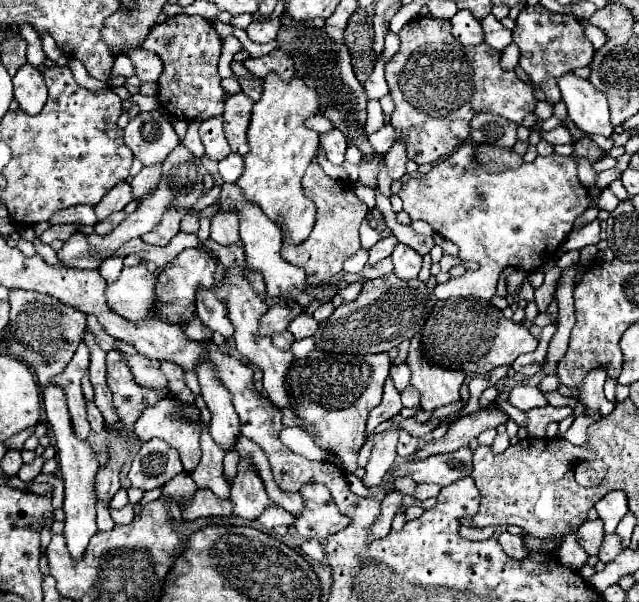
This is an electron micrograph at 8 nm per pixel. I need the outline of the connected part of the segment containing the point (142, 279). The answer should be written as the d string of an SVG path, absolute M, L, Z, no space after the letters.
M145 264L123 268L115 282L107 284L105 298L113 312L127 320L145 320L153 316L157 278L145 268Z

